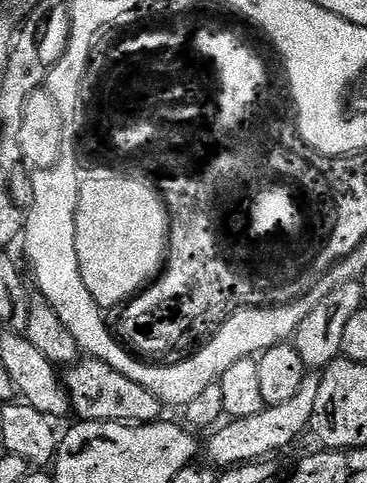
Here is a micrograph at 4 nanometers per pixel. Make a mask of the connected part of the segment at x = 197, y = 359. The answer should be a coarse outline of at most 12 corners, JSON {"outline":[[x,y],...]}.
{"outline":[[37,170],[23,233],[40,297],[82,353],[186,406],[296,337],[309,291],[241,306],[184,360],[142,362],[79,274],[82,177]]}

